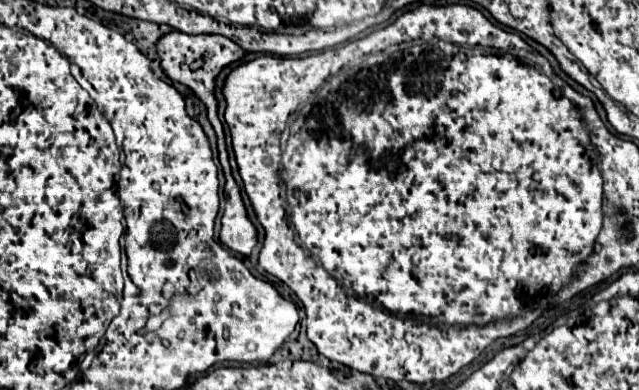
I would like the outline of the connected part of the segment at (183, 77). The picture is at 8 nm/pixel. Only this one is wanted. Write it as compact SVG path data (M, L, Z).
M168 32L164 34L158 44L158 56L160 56L160 68L162 72L172 80L172 82L180 82L184 86L188 86L206 106L208 112L208 120L212 124L212 128L216 130L216 136L220 140L220 154L222 158L228 156L226 148L224 148L224 130L222 124L218 120L218 106L216 106L216 98L214 98L214 78L218 76L218 72L222 70L222 66L236 62L244 56L244 50L238 48L232 40L218 36L218 34L184 34L184 32Z

